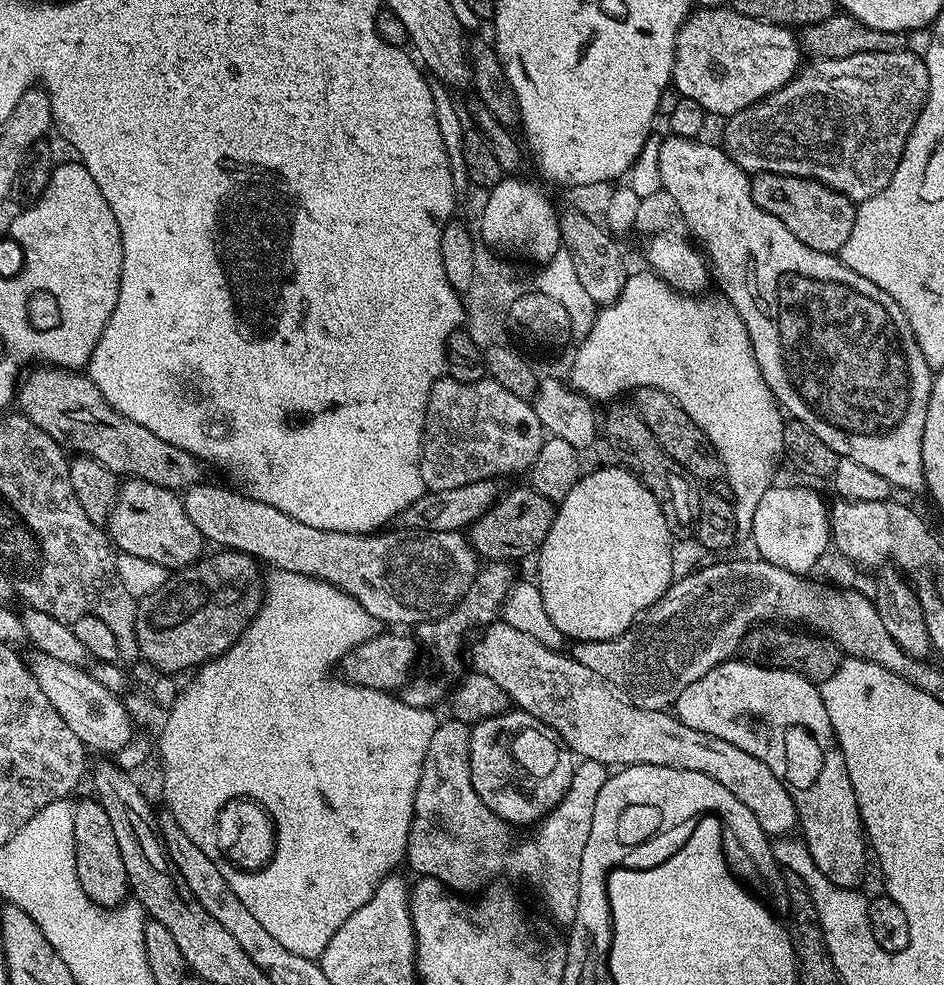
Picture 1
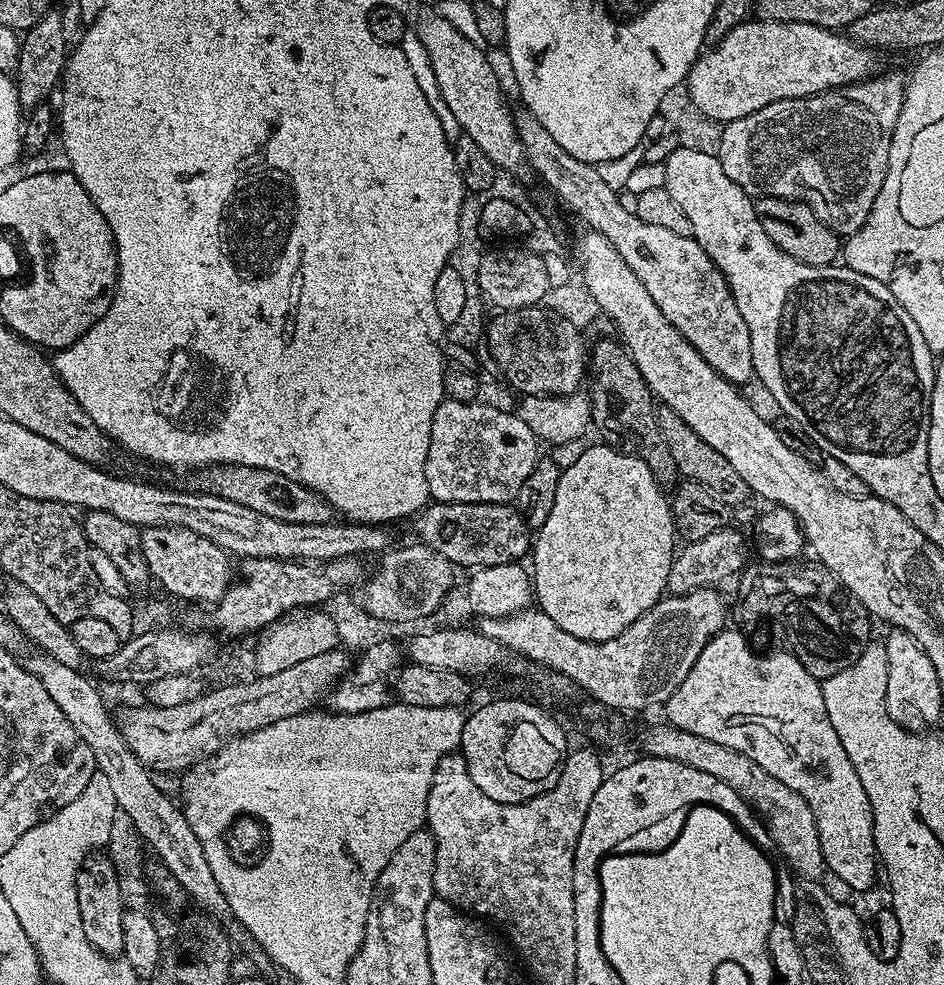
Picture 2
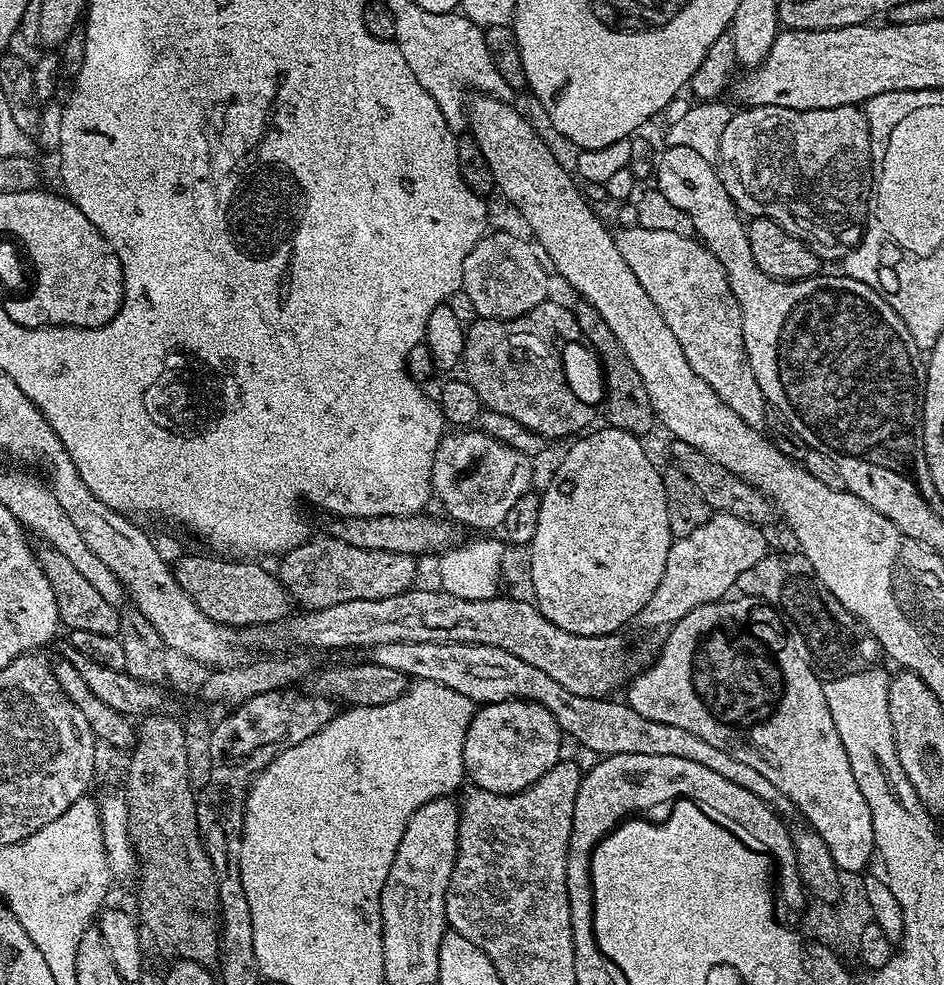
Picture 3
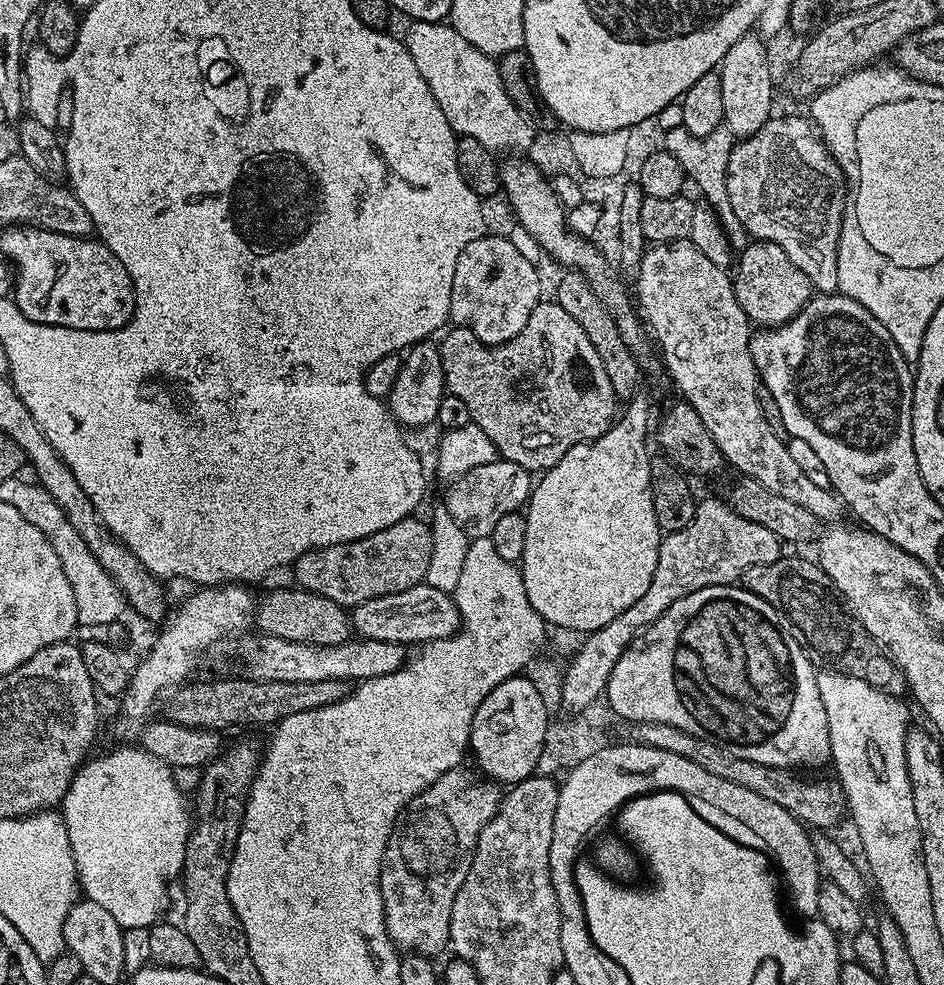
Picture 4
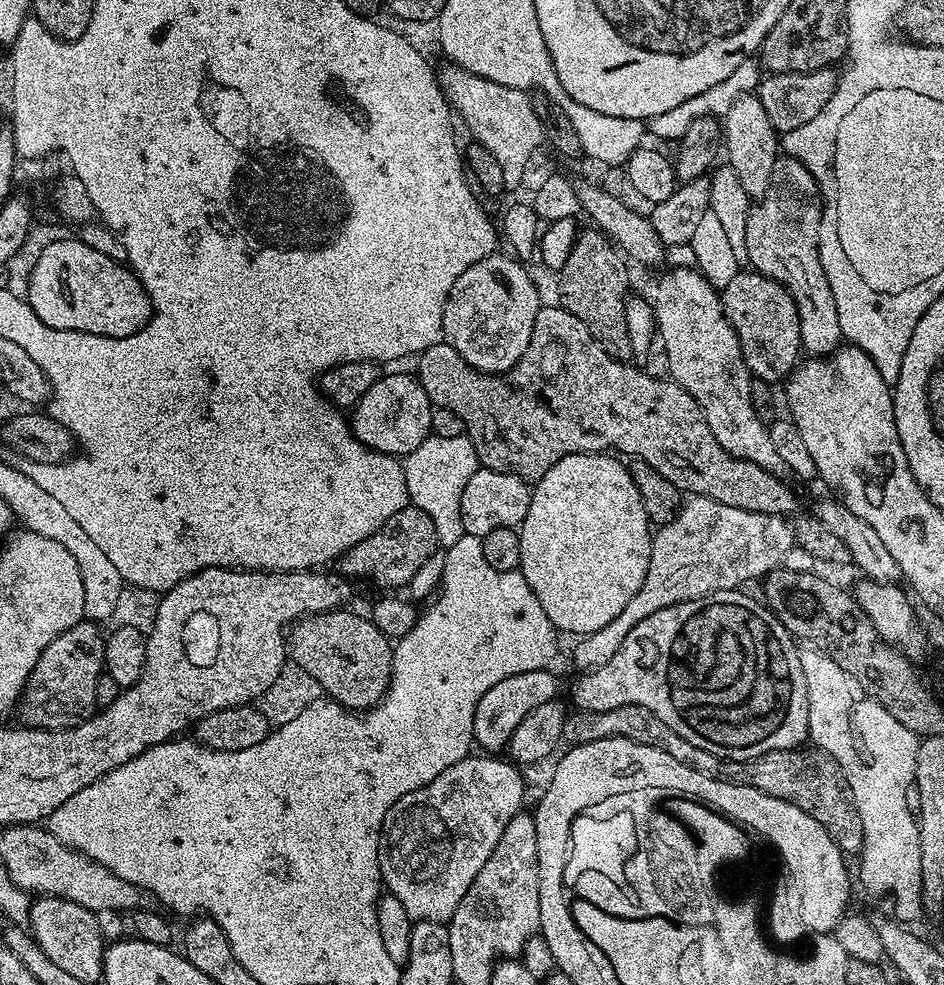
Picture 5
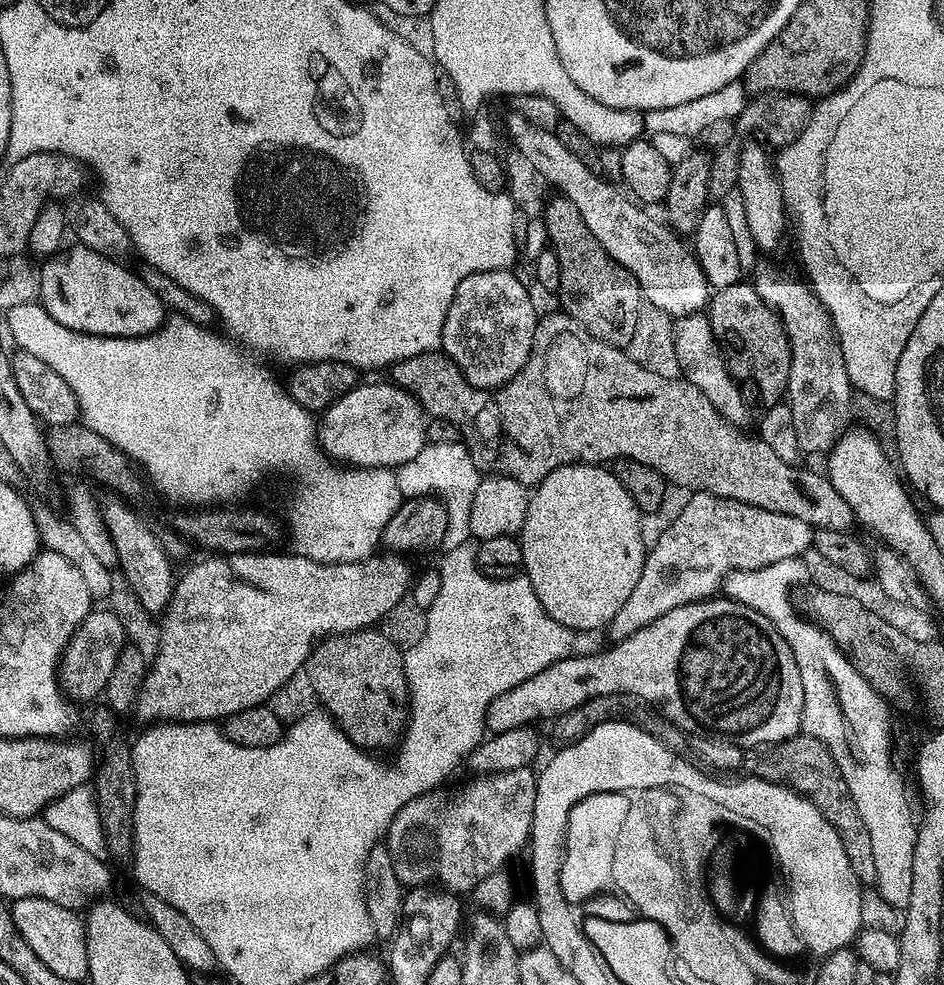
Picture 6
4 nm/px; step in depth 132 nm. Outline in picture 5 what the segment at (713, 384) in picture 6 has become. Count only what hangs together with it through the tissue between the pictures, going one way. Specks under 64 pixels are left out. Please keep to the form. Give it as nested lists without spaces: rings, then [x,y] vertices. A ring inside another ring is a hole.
[[[695,267],[672,268],[656,284],[655,331],[665,358],[668,359],[668,376],[675,380],[696,399],[706,422],[710,426],[710,434],[718,438],[718,446],[726,450],[734,458],[742,458],[746,462],[754,462],[754,466],[762,466],[762,470],[777,474],[785,471],[782,458],[774,451],[774,441],[768,433],[768,425],[758,418],[750,398],[750,386],[753,375],[749,372],[742,358],[742,350],[738,342],[738,334],[732,329],[732,323],[726,318],[724,307],[720,305],[720,292]]]

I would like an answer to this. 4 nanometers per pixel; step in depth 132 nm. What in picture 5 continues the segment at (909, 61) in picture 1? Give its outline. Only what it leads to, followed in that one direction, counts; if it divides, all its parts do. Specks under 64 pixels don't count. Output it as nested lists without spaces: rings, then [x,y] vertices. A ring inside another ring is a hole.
[[[791,154],[781,155],[779,159],[777,159],[774,170],[772,171],[772,177],[770,178],[770,186],[766,190],[766,194],[759,197],[748,210],[748,217],[746,218],[746,254],[748,255],[749,265],[751,265],[755,271],[761,272],[763,276],[768,276],[772,280],[777,280],[794,298],[796,309],[798,310],[798,318],[800,319],[800,343],[803,351],[811,354],[813,357],[824,358],[833,350],[841,347],[842,337],[840,335],[840,327],[838,326],[838,310],[834,306],[834,294],[830,294],[830,282],[826,282],[826,270],[822,270],[822,262],[818,254],[818,226],[820,225],[824,205],[818,192],[816,196],[816,178],[813,172],[806,170],[806,166],[801,160],[797,160],[796,157]]]

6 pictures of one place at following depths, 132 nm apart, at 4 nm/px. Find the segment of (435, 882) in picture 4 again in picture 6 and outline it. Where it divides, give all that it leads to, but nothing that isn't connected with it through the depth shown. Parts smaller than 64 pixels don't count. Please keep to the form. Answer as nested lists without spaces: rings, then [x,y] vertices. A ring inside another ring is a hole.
[[[531,767],[519,768],[518,770],[510,770],[503,774],[484,774],[457,798],[452,804],[452,812],[447,812],[444,809],[444,804],[439,800],[439,795],[429,794],[427,796],[419,796],[414,798],[414,802],[406,802],[406,806],[402,806],[402,810],[398,810],[398,814],[390,822],[386,833],[386,847],[392,855],[392,860],[396,863],[396,873],[401,882],[426,882],[430,880],[433,872],[434,875],[440,878],[439,883],[444,885],[456,894],[463,894],[462,892],[471,893],[481,882],[484,881],[490,874],[501,871],[505,867],[504,863],[519,850],[520,847],[529,843],[532,835],[532,823],[534,822],[534,798],[536,797],[536,777],[537,773]]]

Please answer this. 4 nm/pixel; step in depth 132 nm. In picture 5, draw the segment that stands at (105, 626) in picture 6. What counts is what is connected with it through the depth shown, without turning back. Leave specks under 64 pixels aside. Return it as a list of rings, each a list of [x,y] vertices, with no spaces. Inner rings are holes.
[[[81,622],[70,626],[68,632],[58,634],[38,658],[28,681],[24,683],[18,701],[18,713],[30,728],[77,728],[83,720],[97,711],[95,687],[105,671],[105,633],[96,622]]]

